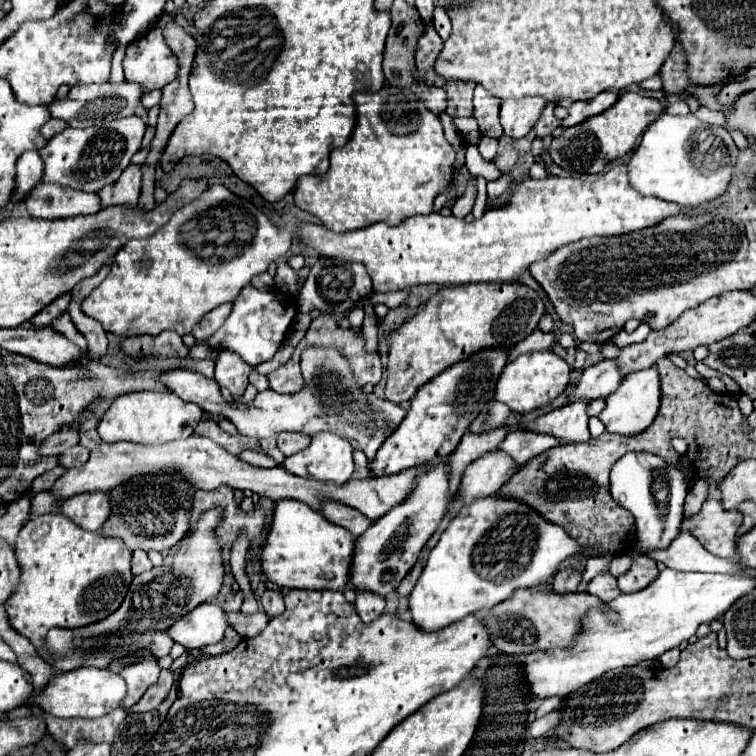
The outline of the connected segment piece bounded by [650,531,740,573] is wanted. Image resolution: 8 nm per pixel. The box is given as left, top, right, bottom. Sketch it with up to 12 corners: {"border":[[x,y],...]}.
{"border":[[682,531],[654,561],[676,571],[732,573],[736,561],[712,555]]}

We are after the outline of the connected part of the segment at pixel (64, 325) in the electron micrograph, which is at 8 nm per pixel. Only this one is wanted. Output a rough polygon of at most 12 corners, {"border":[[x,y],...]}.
{"border":[[68,313],[52,323],[52,329],[66,335],[82,351],[86,339],[76,331]]}

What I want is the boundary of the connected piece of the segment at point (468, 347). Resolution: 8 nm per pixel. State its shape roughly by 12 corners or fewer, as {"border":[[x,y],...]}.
{"border":[[522,283],[438,289],[386,333],[386,399],[514,347],[544,315]]}

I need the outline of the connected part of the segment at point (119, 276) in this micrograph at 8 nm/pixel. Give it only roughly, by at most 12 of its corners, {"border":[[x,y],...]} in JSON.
{"border":[[210,185],[128,241],[82,311],[188,335],[290,249]]}

